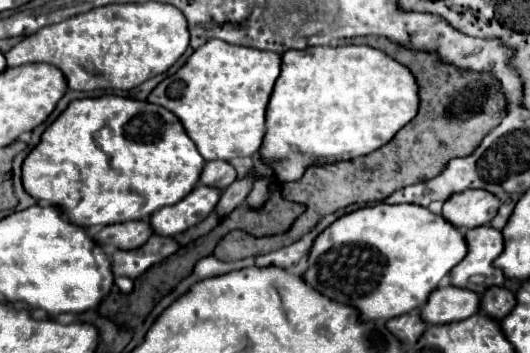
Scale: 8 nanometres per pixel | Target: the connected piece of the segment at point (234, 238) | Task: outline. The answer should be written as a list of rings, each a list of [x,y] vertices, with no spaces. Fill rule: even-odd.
[[[362,36],[350,38],[346,44],[368,44],[372,48],[380,48],[390,54],[394,60],[406,64],[420,86],[420,110],[414,120],[410,120],[388,144],[378,148],[374,154],[366,154],[348,162],[338,164],[322,164],[310,166],[302,180],[282,184],[282,194],[288,200],[302,202],[306,206],[306,214],[284,234],[280,236],[264,236],[256,238],[242,230],[228,232],[214,250],[214,256],[220,260],[240,260],[250,254],[264,254],[278,250],[282,246],[292,244],[298,236],[310,232],[326,214],[332,214],[340,208],[360,202],[382,202],[386,196],[396,192],[398,188],[430,180],[438,176],[452,158],[472,154],[482,138],[500,124],[506,116],[506,98],[502,94],[502,86],[490,72],[470,72],[454,68],[446,64],[438,54],[426,50],[410,50],[402,44],[394,44],[388,38],[380,36]]]

